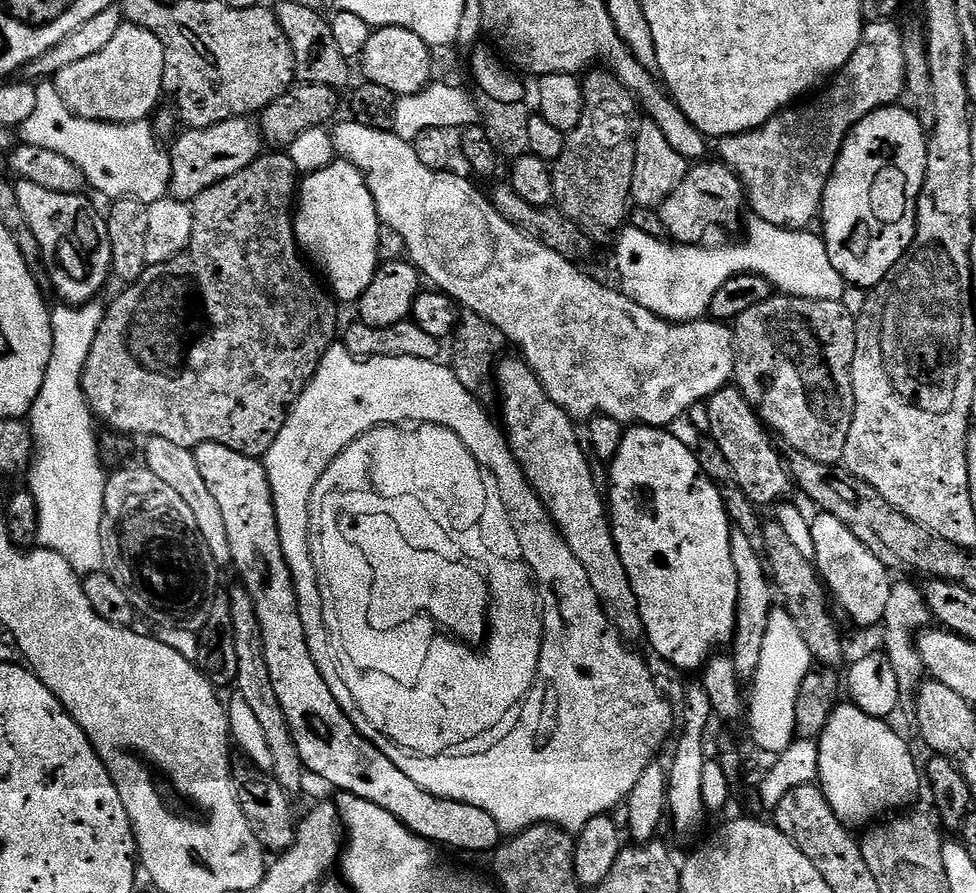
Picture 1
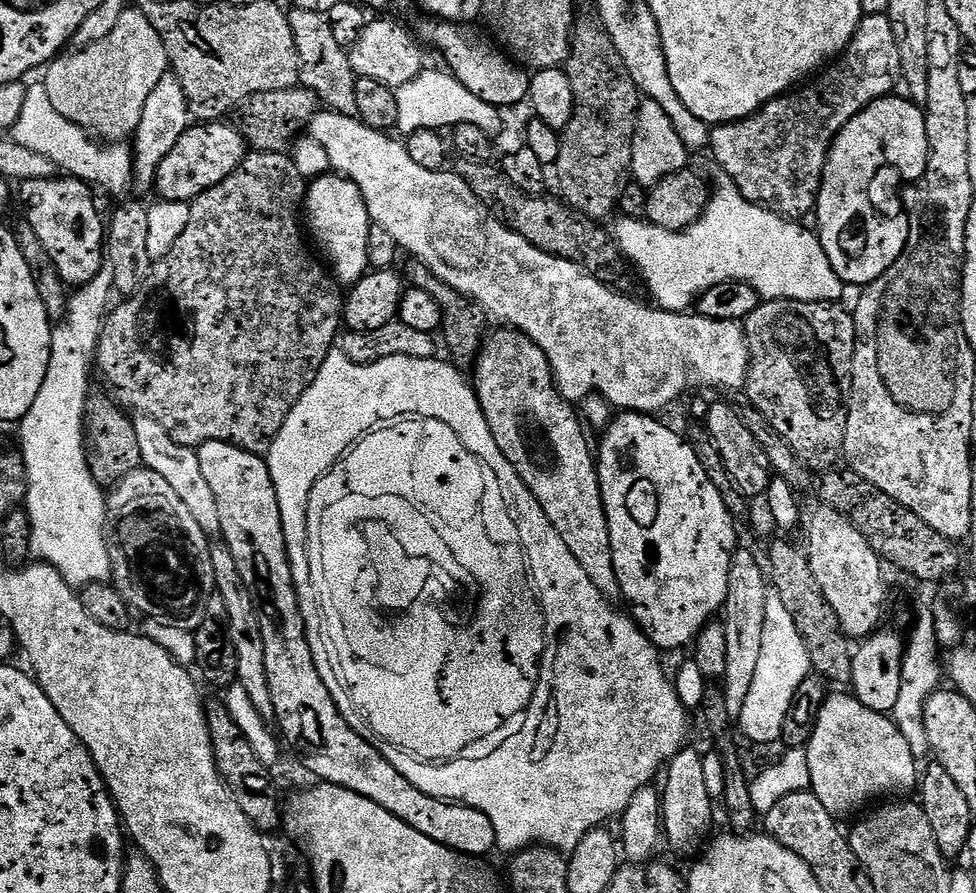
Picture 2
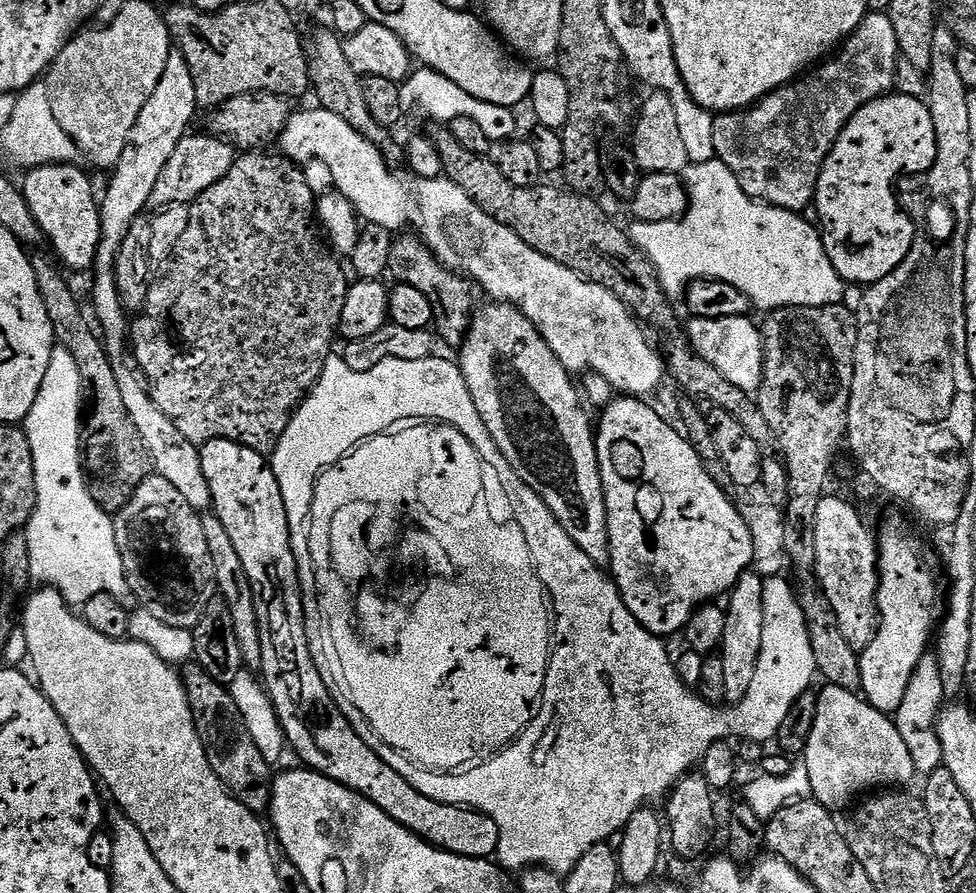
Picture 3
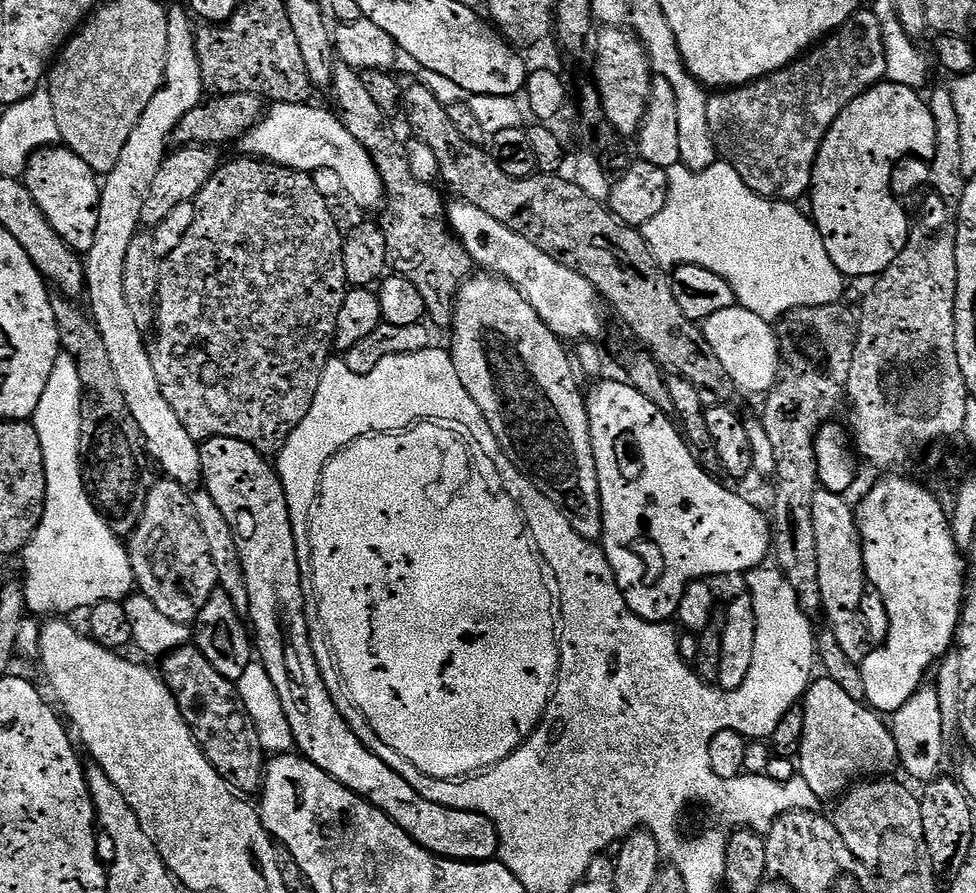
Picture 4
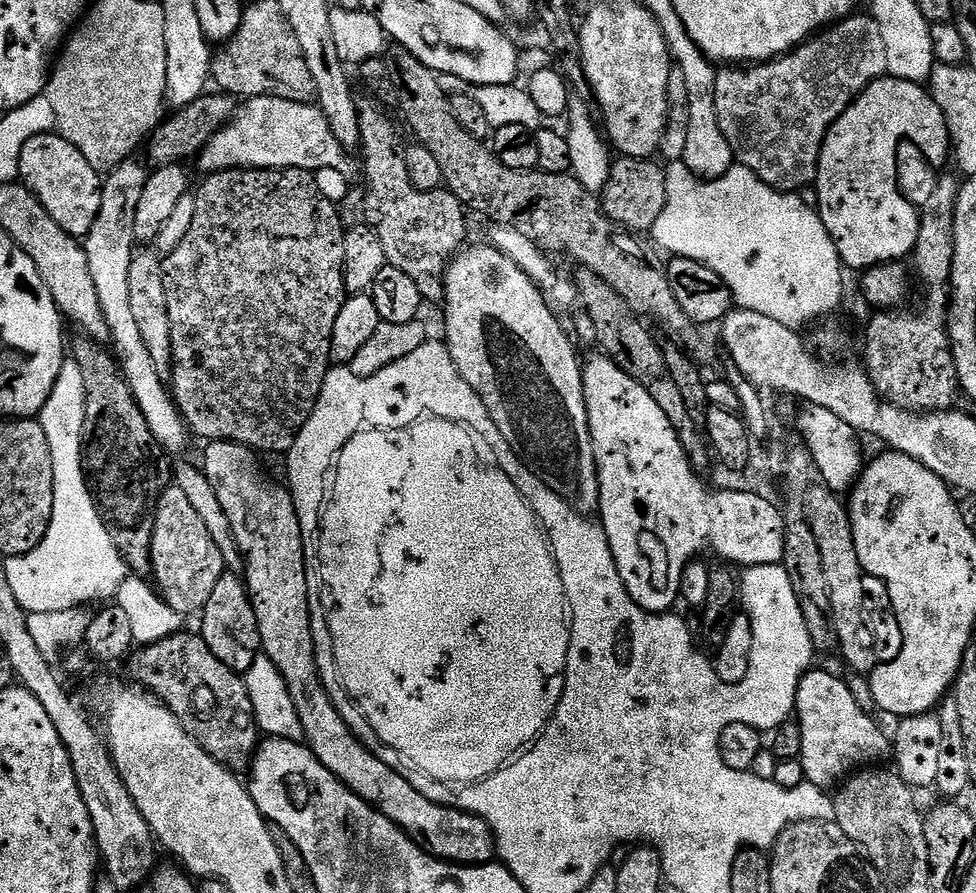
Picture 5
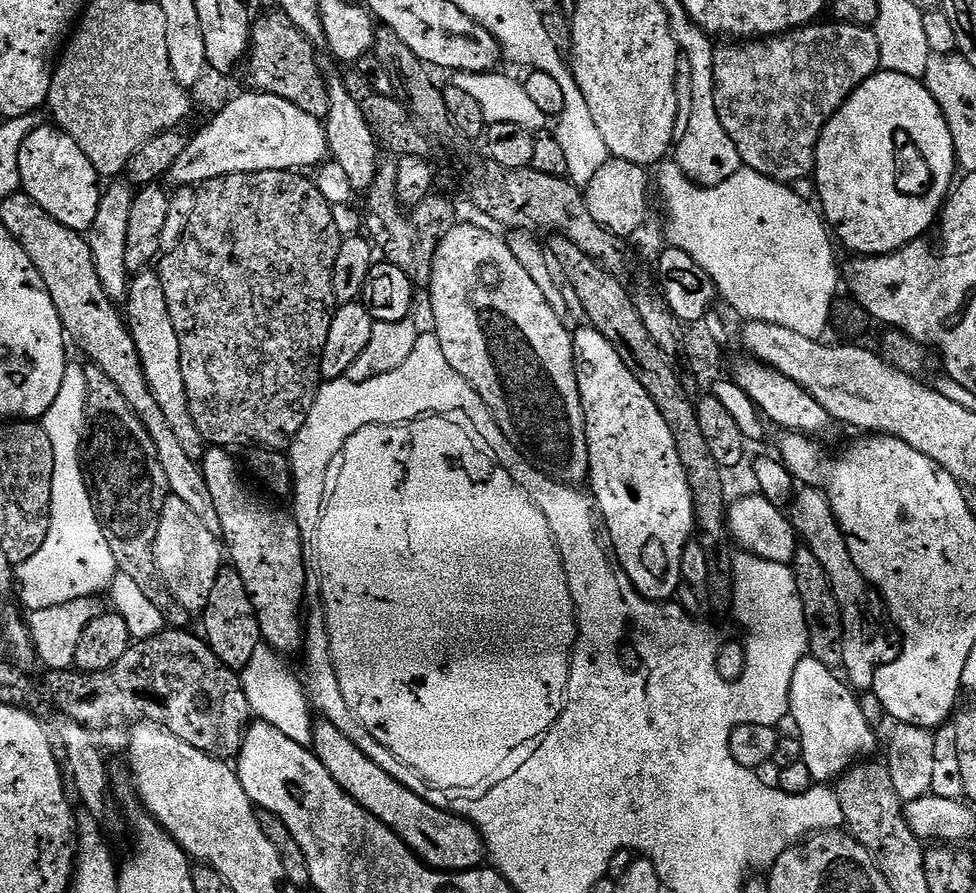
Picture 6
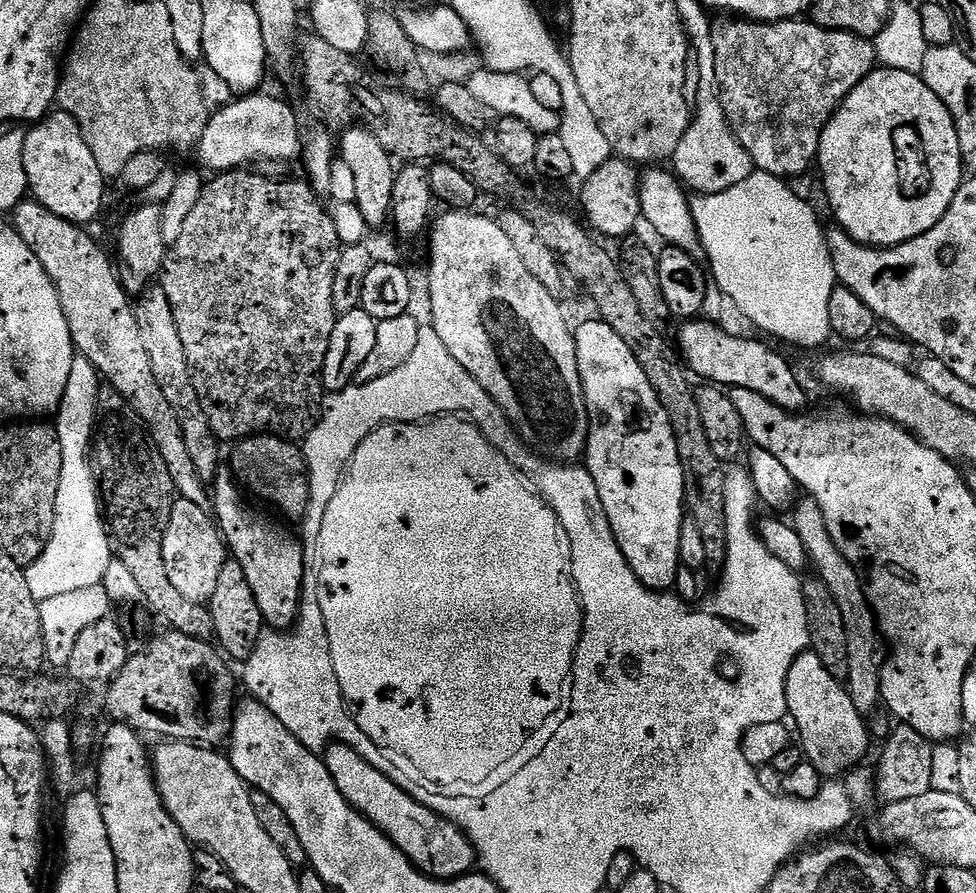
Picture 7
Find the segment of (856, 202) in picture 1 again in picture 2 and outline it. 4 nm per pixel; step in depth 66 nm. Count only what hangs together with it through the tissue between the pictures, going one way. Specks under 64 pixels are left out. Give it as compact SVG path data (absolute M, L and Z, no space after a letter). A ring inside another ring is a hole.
M889 94L850 118L828 152L820 192L816 195L815 227L830 266L845 284L873 284L908 244L909 213L900 212L896 192L888 188L888 168L923 181L928 171L925 109L903 95Z

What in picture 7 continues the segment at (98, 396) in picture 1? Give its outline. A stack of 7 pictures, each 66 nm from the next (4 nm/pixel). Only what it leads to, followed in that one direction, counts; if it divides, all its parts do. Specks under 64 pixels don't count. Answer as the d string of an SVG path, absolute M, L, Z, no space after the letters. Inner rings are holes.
M233 170L221 172L205 183L198 198L198 206L190 210L186 226L176 244L167 249L162 269L162 285L169 299L174 320L177 322L178 335L185 346L188 364L192 369L194 386L206 414L209 428L220 442L235 442L246 436L263 434L283 436L285 440L299 441L308 435L318 419L318 409L322 404L324 390L324 363L326 350L330 346L330 334L334 334L337 312L334 310L334 270L342 245L338 238L336 222L331 211L324 209L325 201L317 196L307 179L271 180L268 176L255 176L252 170Z

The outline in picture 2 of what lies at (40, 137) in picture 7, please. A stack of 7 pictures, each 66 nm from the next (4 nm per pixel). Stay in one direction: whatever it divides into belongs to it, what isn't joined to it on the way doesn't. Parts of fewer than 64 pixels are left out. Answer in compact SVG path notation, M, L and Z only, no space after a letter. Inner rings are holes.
M75 178L26 180L18 188L19 203L21 200L28 211L26 223L38 234L46 254L50 254L58 274L69 286L90 282L106 268L106 220L100 217L92 192L89 185Z

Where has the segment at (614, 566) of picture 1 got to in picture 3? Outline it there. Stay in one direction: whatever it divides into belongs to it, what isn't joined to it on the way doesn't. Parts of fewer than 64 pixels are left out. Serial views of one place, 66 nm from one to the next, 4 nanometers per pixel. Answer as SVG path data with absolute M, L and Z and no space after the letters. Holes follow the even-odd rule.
M507 302L487 303L473 311L468 333L458 349L460 372L466 378L470 398L474 398L474 406L478 406L486 430L490 430L490 438L494 438L498 450L506 462L510 462L521 482L550 506L550 514L558 518L562 530L574 538L582 554L587 554L597 566L607 565L610 550L606 498L598 466L594 424L579 405L573 373L562 366L526 314Z

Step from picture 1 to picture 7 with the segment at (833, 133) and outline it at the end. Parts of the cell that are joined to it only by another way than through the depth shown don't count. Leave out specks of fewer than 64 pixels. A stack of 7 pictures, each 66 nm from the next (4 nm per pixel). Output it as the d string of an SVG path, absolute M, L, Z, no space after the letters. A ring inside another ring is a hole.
M720 18L713 23L712 37L714 38L714 62L716 63L716 87L720 89L720 101L722 102L722 110L726 114L726 122L731 126L732 133L736 135L738 142L746 150L746 154L750 154L753 165L759 171L781 178L800 176L811 164L813 167L820 151L820 135L828 125L829 118L835 114L836 109L840 107L840 103L852 93L854 86L861 84L878 64L873 41L855 36L849 32L826 30L822 26L812 23L811 19L808 18L773 20L771 22L761 22L747 18Z

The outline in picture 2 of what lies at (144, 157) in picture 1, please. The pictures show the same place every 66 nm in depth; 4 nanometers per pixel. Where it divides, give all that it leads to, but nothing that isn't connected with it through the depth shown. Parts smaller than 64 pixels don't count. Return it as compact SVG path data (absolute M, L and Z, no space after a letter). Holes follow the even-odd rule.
M36 82L36 85L28 88L22 115L11 128L10 138L18 142L18 146L26 146L27 149L50 158L50 162L54 162L61 173L97 189L105 188L116 196L122 195L128 184L130 188L133 183L133 149L124 142L97 142L83 128L70 122L70 118L62 118L62 114L58 114L58 110L50 106L50 94L46 94L43 83Z

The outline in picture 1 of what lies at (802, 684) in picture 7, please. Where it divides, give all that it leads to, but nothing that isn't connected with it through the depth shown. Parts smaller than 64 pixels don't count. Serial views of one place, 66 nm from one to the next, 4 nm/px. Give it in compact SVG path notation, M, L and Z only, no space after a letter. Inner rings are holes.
M841 702L830 714L830 722L826 722L826 730L818 738L818 787L826 794L826 802L830 802L836 817L849 830L863 829L879 821L885 814L907 809L904 807L920 792L921 769L920 772L916 769L916 760L907 742L888 723L887 719L866 714L857 704Z

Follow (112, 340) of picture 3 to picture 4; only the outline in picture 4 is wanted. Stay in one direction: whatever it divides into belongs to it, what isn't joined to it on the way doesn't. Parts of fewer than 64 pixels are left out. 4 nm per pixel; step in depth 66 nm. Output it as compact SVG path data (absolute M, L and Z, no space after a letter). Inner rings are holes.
M187 7L168 8L164 81L154 98L150 98L146 110L142 110L138 126L130 130L130 138L126 138L126 146L122 146L118 162L114 162L112 169L103 177L94 246L90 246L83 257L84 287L89 304L87 307L92 321L98 326L98 334L102 334L102 342L106 346L110 363L114 366L118 386L122 386L122 394L126 394L126 406L130 406L130 414L134 414L134 422L138 422L138 430L142 430L144 441L148 443L148 454L158 465L159 471L167 479L178 482L187 489L199 485L202 480L200 444L193 436L186 434L186 426L178 422L178 414L174 414L170 402L166 402L166 394L162 394L162 386L158 386L158 374L154 374L152 354L146 340L144 344L145 333L138 329L133 312L125 299L122 274L125 271L126 250L141 227L140 215L146 197L150 194L150 185L154 183L154 178L170 151L172 131L206 96L196 49L196 28L191 19L193 17Z

